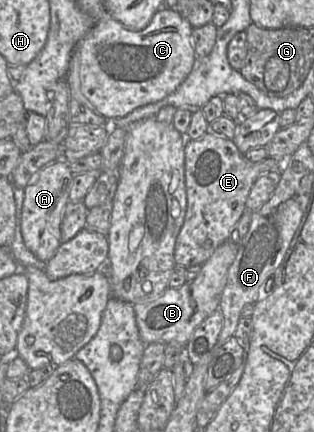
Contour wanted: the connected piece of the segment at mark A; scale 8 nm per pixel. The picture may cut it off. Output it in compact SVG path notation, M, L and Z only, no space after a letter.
M60 158L42 168L24 188L20 228L26 247L42 262L48 262L61 242L61 223L74 174Z

